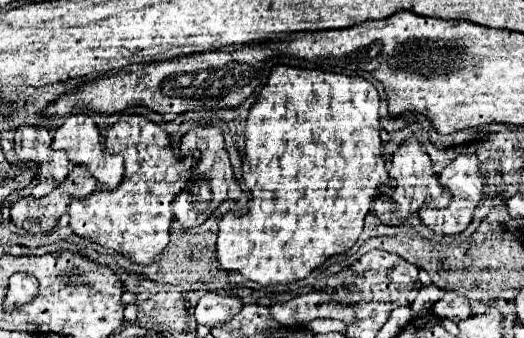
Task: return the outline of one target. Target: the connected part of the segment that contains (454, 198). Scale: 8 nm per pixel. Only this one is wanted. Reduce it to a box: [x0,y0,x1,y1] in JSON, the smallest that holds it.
[419,154,483,236]

